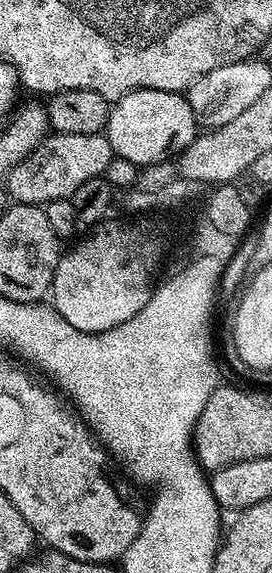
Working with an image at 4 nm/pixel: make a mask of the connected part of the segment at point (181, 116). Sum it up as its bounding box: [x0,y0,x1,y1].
[104,88,198,166]

